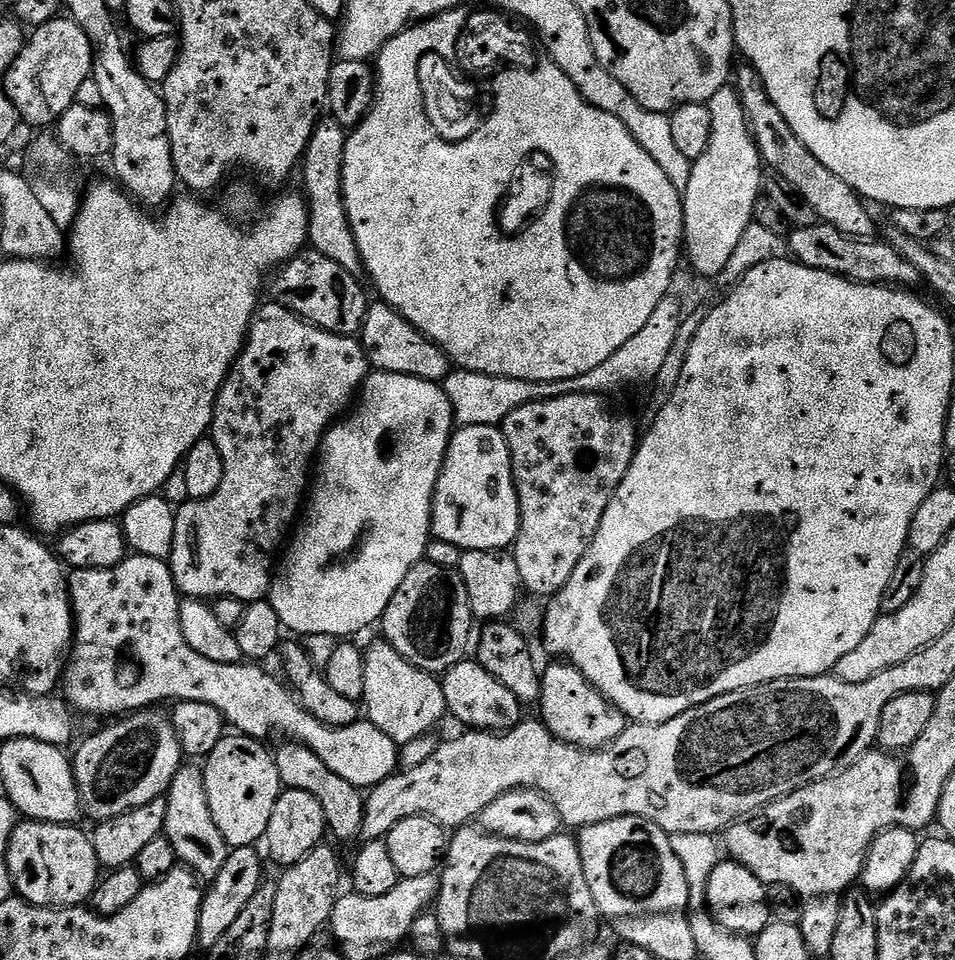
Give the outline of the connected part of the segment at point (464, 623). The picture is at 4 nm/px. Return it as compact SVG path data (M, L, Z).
M427 562L415 564L410 574L402 578L402 586L398 586L394 598L390 598L390 606L386 606L382 617L383 624L383 639L415 668L433 674L447 672L465 659L467 652L464 651L467 648L469 651L473 639L474 617L459 571Z

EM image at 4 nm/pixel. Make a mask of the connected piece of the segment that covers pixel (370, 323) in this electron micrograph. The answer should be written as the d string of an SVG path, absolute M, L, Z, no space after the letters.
M369 303L368 312L364 316L364 326L358 333L358 339L363 344L369 365L373 369L437 382L443 382L450 373L447 354L433 340L422 335L413 324L402 319L386 303Z

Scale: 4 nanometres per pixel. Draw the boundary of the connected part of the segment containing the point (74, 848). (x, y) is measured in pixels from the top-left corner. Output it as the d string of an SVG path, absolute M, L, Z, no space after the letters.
M25 819L23 822L17 823L16 829L12 832L12 837L8 843L8 873L12 879L12 887L14 889L15 895L21 900L29 900L32 904L37 904L43 908L49 906L53 908L74 908L77 906L84 906L91 901L92 891L95 890L98 881L102 876L102 869L98 858L96 857L96 851L92 845L89 833L86 831L79 832L79 827L73 826L71 824L46 824L42 820L30 820Z

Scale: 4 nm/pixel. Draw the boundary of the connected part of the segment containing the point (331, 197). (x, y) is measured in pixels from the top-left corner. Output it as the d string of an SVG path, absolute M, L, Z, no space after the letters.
M321 119L302 157L304 189L302 195L308 206L308 244L311 251L338 262L342 270L357 278L365 275L364 263L358 254L358 242L354 242L352 227L344 205L344 155L349 133L337 120Z

